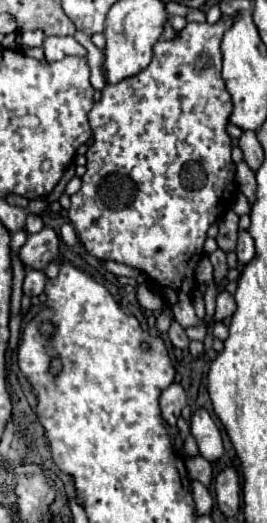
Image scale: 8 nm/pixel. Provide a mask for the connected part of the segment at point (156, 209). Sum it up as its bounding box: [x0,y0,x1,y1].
[69,16,235,328]

